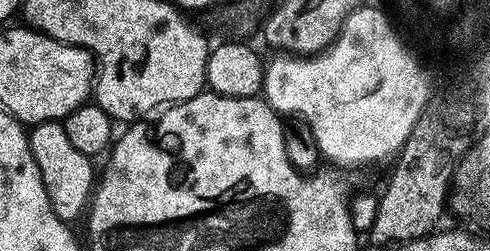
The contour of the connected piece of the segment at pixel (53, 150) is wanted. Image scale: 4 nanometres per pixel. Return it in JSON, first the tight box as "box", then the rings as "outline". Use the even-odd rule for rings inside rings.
{"box":[28,121,96,222],"outline":[[[59,121],[35,125],[28,134],[28,148],[38,163],[47,197],[50,198],[50,204],[57,216],[65,222],[72,222],[79,214],[81,217],[89,203],[96,180],[91,157],[82,154],[71,145],[70,138],[66,137],[63,125]]]}

